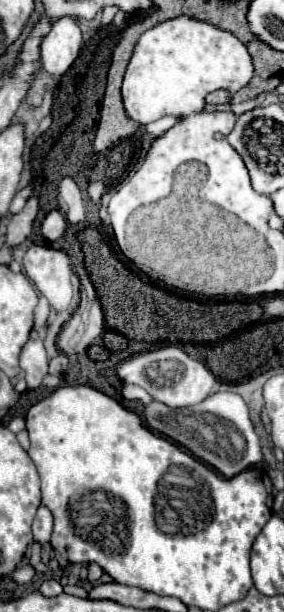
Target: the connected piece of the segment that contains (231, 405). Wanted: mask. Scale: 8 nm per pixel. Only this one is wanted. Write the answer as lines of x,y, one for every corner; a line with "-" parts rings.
215,393
201,401
199,405
173,409
159,401
153,401
145,407
143,413
149,429
171,437
173,441
185,445
193,455
205,463
217,467
225,477
233,477
247,467
253,467
263,461
259,437
255,435
253,423
249,419
247,403
237,393

